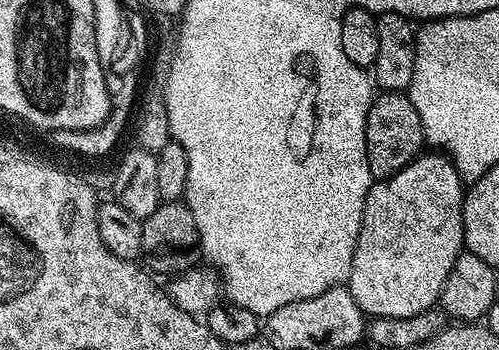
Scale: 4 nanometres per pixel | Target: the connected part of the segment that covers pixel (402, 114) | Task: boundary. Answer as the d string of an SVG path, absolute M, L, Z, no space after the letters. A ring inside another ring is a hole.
M383 91L372 100L365 123L365 139L367 140L367 171L375 179L392 177L396 171L404 169L410 161L414 161L424 152L423 124L419 122L418 113L406 92Z

